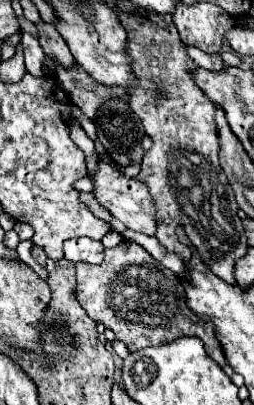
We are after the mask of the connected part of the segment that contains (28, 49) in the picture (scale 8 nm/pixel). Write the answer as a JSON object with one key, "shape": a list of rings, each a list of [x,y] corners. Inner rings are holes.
{"shape":[[[21,31],[21,45],[23,45],[23,55],[25,55],[25,69],[27,73],[31,73],[33,77],[43,77],[41,71],[41,63],[45,59],[45,53],[39,45],[39,41],[31,35]]]}

